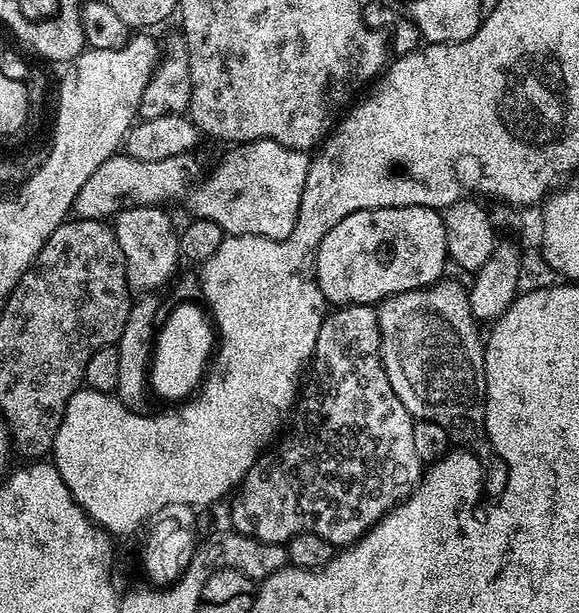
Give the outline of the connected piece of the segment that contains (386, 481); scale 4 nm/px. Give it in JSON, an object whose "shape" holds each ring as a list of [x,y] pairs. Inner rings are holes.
{"shape":[[[375,306],[336,307],[325,314],[322,329],[318,329],[318,341],[310,360],[310,374],[303,384],[302,394],[294,404],[294,410],[290,415],[290,426],[283,432],[283,435],[275,444],[275,447],[277,446],[276,456],[273,459],[268,459],[269,457],[256,459],[254,465],[244,474],[242,486],[235,492],[234,498],[236,500],[232,503],[230,527],[240,535],[261,539],[267,543],[287,544],[292,536],[309,531],[331,543],[333,548],[343,549],[358,542],[383,515],[387,515],[393,507],[401,503],[415,489],[422,474],[422,464],[418,453],[414,453],[414,420],[406,409],[406,405],[402,405],[402,401],[398,401],[398,393],[394,393],[394,389],[390,389],[390,377],[386,377],[386,369],[382,365],[382,357],[380,356],[380,330],[378,329]]]}

